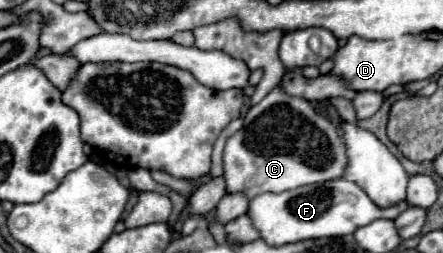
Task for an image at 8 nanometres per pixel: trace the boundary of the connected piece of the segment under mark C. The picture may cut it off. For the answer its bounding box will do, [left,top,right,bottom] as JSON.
[222,87,348,199]

